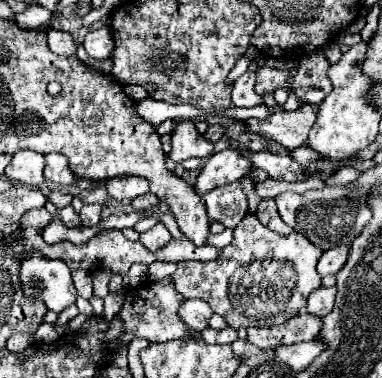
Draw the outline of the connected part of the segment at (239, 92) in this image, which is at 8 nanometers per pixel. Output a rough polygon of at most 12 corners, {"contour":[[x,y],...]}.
{"contour":[[244,72],[232,90],[232,104],[264,104],[254,92],[256,72]]}

